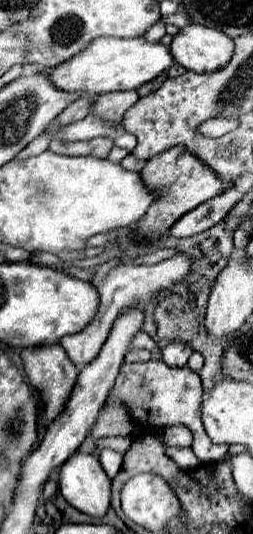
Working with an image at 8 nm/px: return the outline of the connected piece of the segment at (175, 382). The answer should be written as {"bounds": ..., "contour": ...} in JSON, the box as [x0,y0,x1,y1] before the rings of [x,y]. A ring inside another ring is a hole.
{"bounds":[109,360,229,462],"contour":[[[149,360],[149,362],[139,362],[139,364],[123,364],[117,382],[109,394],[109,398],[119,398],[125,402],[127,410],[131,412],[133,418],[139,420],[141,412],[147,414],[147,422],[151,426],[163,428],[169,424],[183,424],[193,432],[193,452],[201,462],[217,462],[225,456],[229,446],[219,446],[209,440],[205,434],[205,428],[201,424],[201,396],[203,396],[203,386],[199,380],[199,374],[189,370],[187,366],[183,368],[171,368],[163,360]]]}

